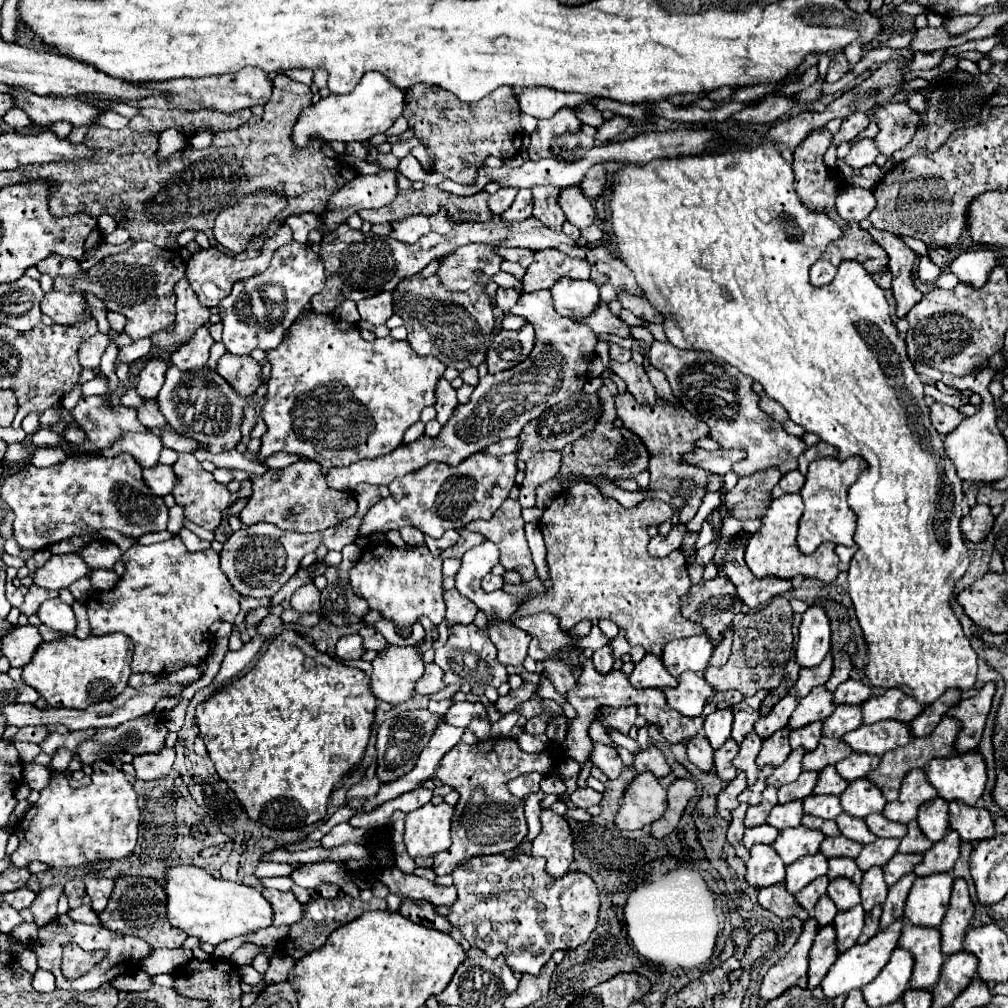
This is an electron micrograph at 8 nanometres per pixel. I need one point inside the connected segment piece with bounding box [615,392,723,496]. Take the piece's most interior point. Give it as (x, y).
(670, 433)

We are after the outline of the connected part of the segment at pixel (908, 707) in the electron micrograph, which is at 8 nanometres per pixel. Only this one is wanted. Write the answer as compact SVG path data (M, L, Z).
M889 688L881 696L871 696L861 704L863 708L863 724L873 724L879 720L899 720L899 722L911 722L915 716L919 716L925 710L925 704L913 700L907 696L901 688Z

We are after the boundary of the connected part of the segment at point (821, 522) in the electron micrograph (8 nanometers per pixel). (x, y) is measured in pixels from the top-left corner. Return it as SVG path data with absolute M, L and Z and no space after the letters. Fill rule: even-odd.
M851 456L847 460L837 460L837 458L821 458L809 464L807 472L807 482L801 488L801 498L805 504L805 512L799 520L799 536L797 544L803 554L811 554L817 550L819 544L823 542L833 542L833 544L843 544L843 546L855 546L855 528L857 528L857 518L855 512L847 504L847 488L857 480L859 472L865 470L865 460L861 456Z

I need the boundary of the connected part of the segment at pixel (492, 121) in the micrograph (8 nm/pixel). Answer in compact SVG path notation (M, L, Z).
M415 84L409 90L403 116L427 146L429 156L435 160L435 170L465 186L475 182L475 168L471 168L471 164L481 164L487 156L505 160L521 150L523 128L519 124L519 104L511 86L501 86L479 102L467 104L459 102L451 92L427 84Z

